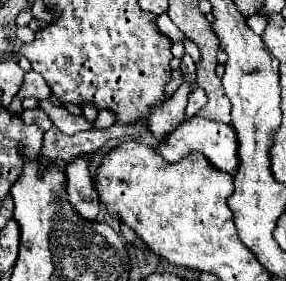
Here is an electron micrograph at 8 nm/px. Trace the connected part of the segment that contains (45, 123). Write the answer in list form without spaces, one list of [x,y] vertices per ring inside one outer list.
[[[36,108],[36,110],[22,110],[20,118],[22,118],[24,122],[28,122],[28,124],[36,124],[36,126],[40,126],[40,130],[44,130],[44,132],[52,128],[50,118],[48,118],[40,108]]]

